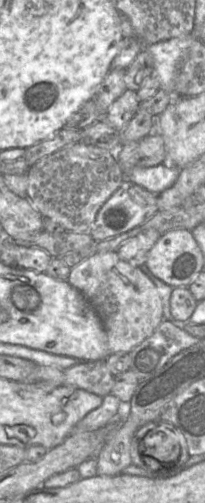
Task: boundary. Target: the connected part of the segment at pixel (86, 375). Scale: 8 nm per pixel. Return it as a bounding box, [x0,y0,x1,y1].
[63,359,114,397]

